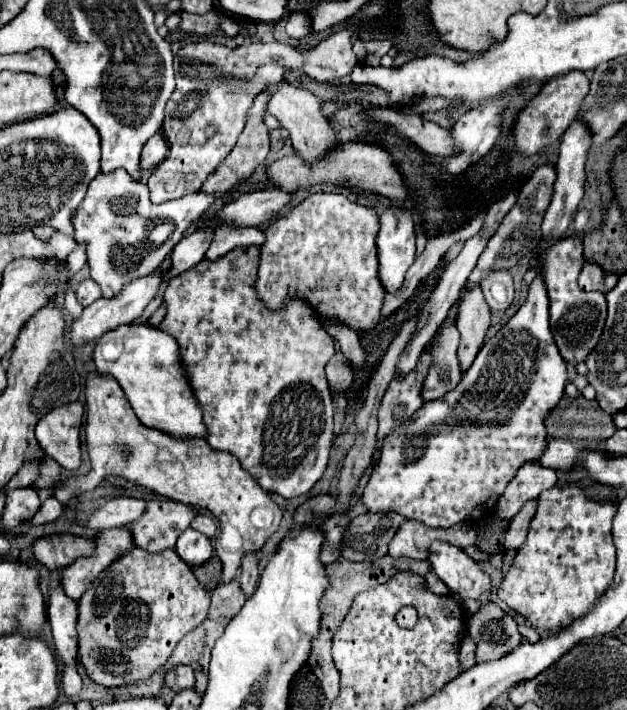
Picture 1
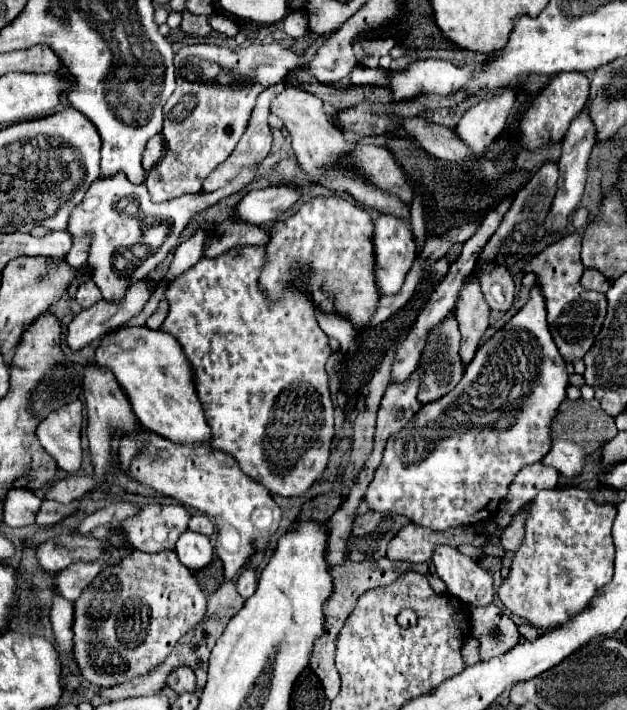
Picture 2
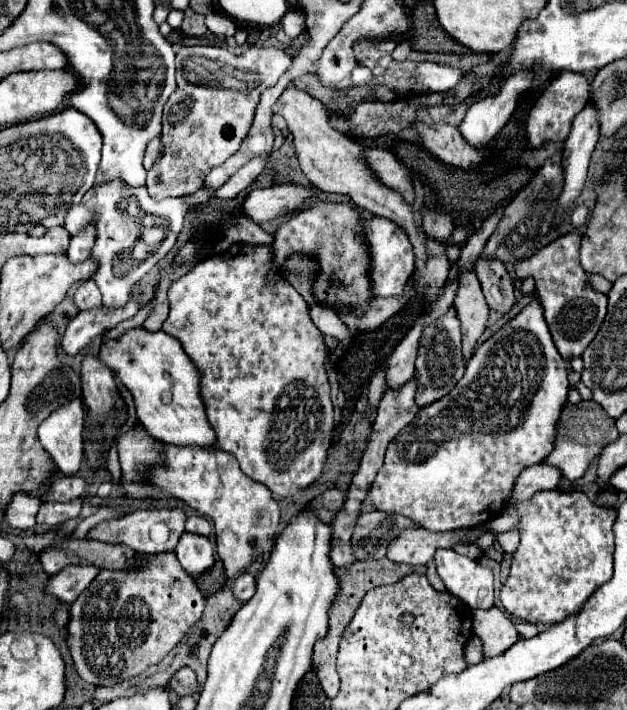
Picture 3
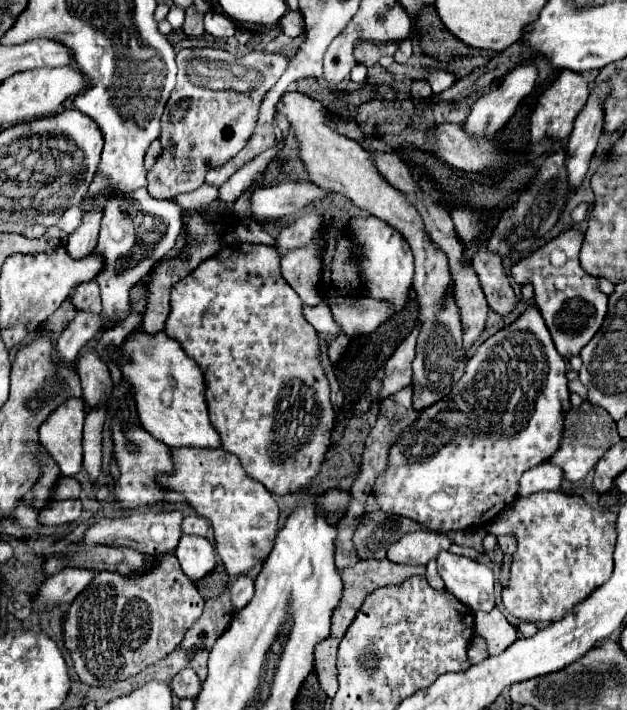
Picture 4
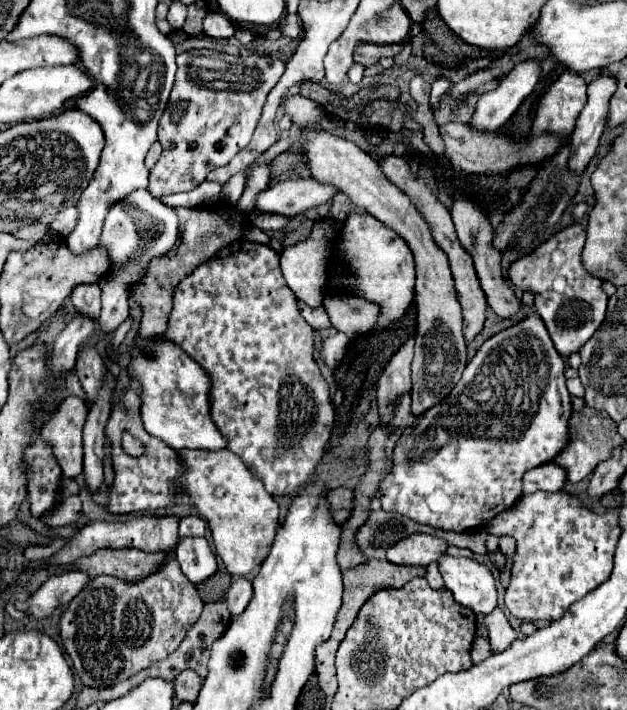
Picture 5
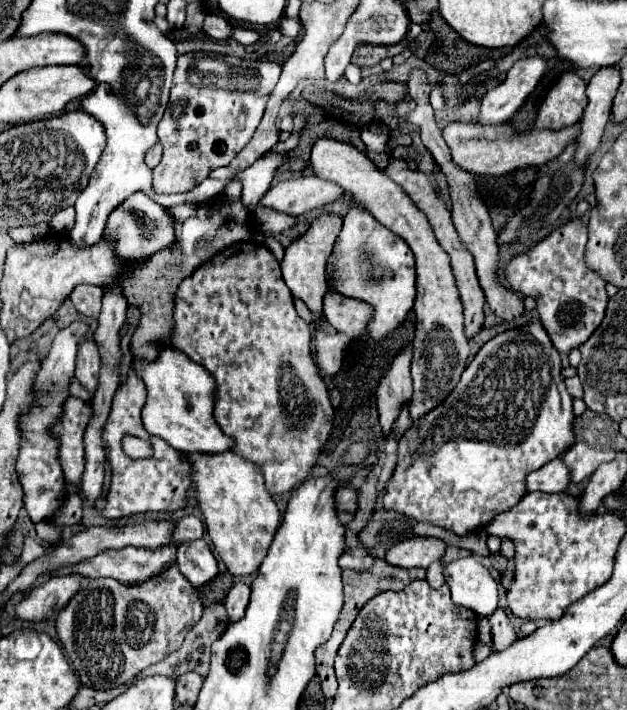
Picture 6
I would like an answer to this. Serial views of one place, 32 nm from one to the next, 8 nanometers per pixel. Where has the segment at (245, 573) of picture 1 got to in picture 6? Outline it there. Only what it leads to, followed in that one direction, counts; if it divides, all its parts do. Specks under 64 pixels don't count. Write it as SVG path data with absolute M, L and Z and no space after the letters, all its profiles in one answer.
M236 582L232 586L232 590L228 592L226 600L224 600L224 606L226 606L226 612L228 612L228 620L230 622L242 620L246 608L248 608L248 602L250 602L250 586L244 584L244 582Z

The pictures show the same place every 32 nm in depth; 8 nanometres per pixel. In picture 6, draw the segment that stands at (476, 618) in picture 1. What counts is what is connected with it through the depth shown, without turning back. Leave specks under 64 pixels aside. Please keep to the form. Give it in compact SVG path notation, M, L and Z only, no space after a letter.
M498 608L492 616L488 616L490 624L492 624L492 640L494 640L494 650L504 650L508 648L510 644L516 642L518 634L516 630L512 628L508 616L506 616L506 610L504 608Z

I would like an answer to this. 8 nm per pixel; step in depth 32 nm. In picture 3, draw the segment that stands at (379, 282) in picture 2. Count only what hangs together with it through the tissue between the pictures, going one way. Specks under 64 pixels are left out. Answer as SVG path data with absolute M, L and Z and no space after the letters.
M368 218L366 220L366 244L368 244L368 276L372 282L372 294L380 298L388 296L402 296L404 286L408 284L414 272L414 252L408 236L400 226L394 226L390 220L384 218Z

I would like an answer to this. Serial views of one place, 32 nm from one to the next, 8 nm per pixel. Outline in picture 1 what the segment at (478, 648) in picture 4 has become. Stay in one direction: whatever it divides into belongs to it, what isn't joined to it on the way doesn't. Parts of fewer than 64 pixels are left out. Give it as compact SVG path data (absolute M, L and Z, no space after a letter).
M466 636L460 644L460 660L462 660L462 670L472 668L476 664L476 642Z

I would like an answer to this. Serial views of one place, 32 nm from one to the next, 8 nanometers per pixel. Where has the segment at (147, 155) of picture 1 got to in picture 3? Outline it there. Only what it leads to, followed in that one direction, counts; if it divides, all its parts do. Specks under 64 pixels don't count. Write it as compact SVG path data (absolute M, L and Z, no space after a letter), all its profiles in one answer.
M154 138L150 144L148 144L148 148L146 148L146 156L144 156L144 168L146 170L150 170L152 168L152 164L158 160L158 156L160 156L160 138Z

